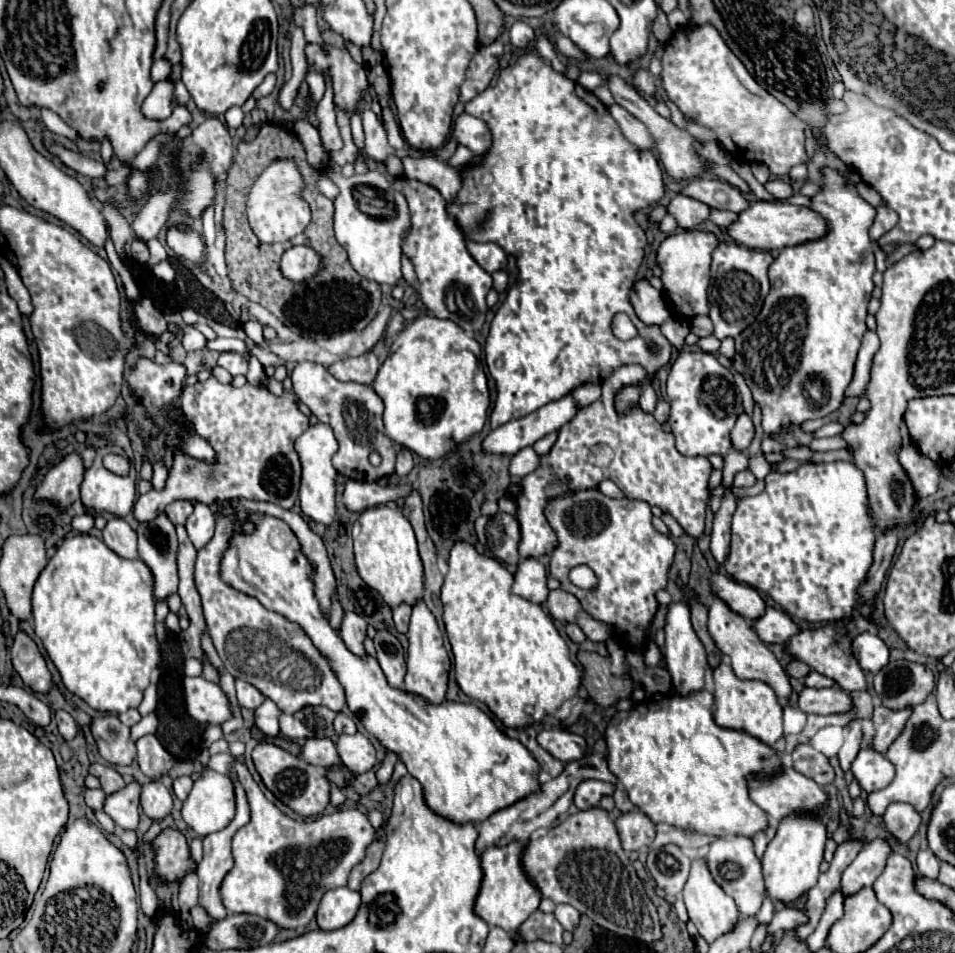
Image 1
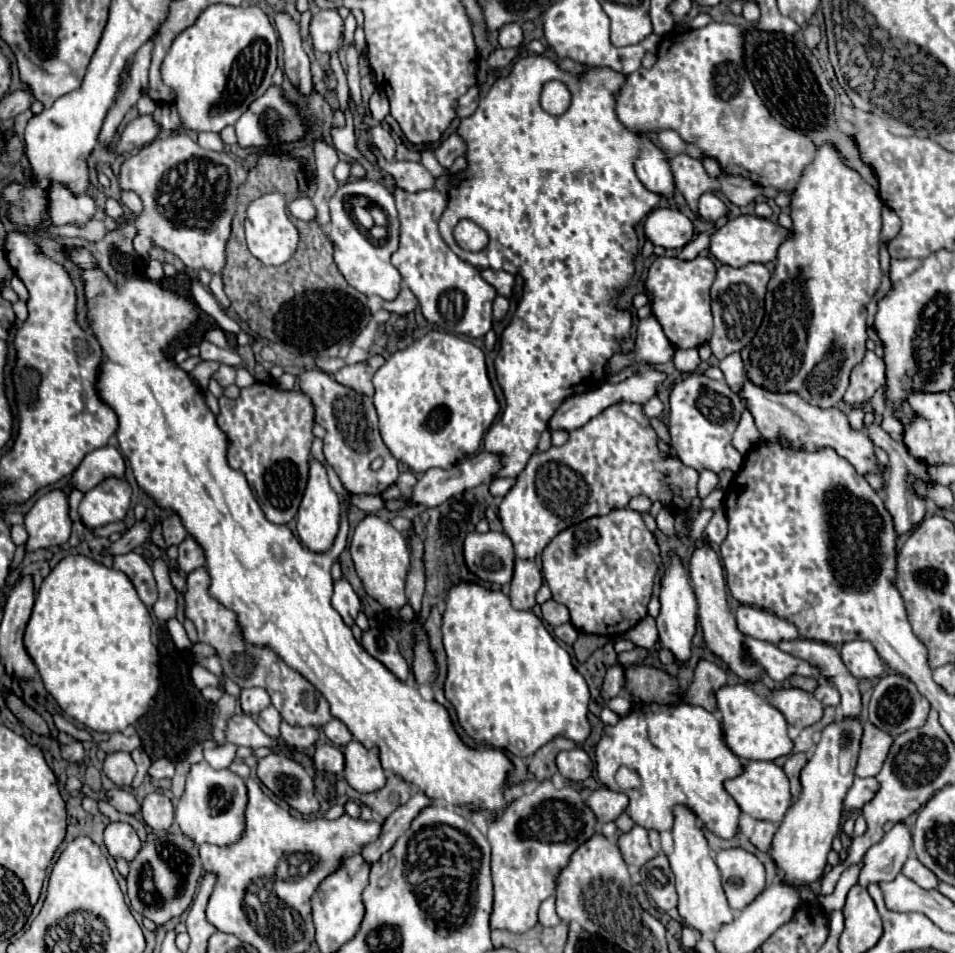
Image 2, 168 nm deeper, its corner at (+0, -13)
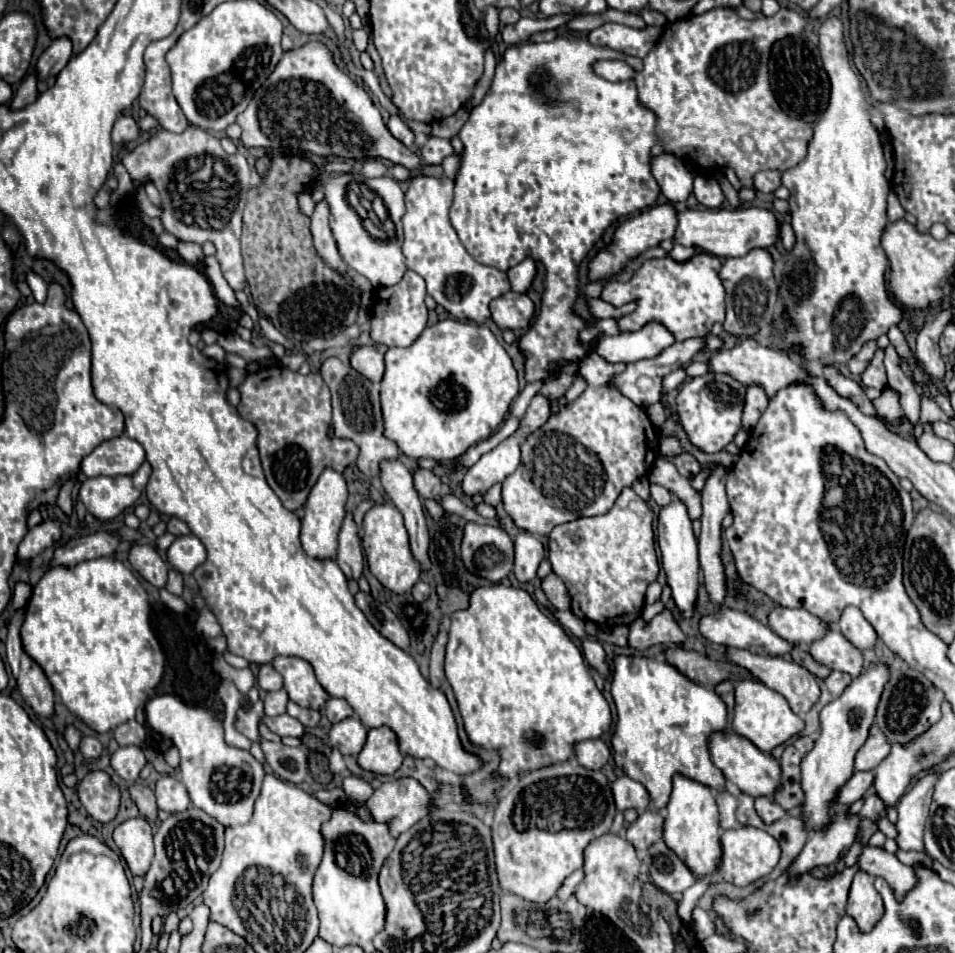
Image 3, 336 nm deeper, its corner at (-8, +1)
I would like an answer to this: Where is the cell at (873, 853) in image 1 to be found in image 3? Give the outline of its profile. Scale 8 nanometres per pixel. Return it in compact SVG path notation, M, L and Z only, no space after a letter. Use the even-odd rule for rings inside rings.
M926 772L918 782L902 796L898 804L898 848L900 850L918 850L924 852L924 822L926 822L926 810L932 802L934 784L938 780L938 772Z

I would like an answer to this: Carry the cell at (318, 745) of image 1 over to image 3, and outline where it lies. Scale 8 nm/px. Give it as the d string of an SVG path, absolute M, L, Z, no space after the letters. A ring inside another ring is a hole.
M350 716L332 726L330 746L340 750L342 754L356 756L366 742L366 734L368 734L366 726L356 716Z

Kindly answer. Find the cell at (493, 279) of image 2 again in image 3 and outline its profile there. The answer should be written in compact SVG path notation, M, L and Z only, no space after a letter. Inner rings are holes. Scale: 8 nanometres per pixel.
M526 258L518 266L508 270L508 278L514 292L528 292L534 276L536 276L536 262L532 258Z

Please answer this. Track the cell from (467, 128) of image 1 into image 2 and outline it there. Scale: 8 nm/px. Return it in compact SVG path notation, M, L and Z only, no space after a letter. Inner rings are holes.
M454 132L450 138L440 142L434 154L444 168L450 168L458 156L466 156L466 142L462 140L462 136L458 136L458 132Z

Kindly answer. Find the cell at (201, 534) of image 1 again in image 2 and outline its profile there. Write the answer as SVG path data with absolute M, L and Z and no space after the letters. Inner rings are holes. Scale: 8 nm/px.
M188 536L180 546L178 546L178 570L188 574L200 566L206 564L206 556L202 552L202 546L192 538Z

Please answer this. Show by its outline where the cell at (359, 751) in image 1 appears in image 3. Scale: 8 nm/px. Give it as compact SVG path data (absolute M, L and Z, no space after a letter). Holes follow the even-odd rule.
M388 726L368 730L368 740L358 754L358 764L374 774L394 774L404 756L398 748L398 736Z

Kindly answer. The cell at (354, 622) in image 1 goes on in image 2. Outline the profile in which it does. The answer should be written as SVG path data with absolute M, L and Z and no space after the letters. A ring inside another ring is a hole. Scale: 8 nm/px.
M338 580L334 582L334 596L332 596L332 606L334 610L342 616L344 624L352 626L358 612L360 612L360 600L358 596L354 594L352 586L348 584L348 580Z

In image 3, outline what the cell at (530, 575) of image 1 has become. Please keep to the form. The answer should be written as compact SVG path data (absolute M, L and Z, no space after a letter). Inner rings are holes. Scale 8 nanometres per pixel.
M518 532L514 536L514 574L520 582L530 582L536 578L538 564L544 560L544 546L530 532Z

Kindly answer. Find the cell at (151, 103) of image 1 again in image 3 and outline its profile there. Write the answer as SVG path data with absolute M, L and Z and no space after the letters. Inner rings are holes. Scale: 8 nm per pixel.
M120 116L112 128L112 142L114 144L126 144L126 142L136 140L138 134L140 134L140 128L138 128L136 120L130 116Z

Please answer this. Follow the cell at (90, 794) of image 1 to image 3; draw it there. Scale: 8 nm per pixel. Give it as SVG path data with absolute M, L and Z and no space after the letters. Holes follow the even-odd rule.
M92 770L78 782L78 796L86 812L100 824L112 822L120 810L120 788L102 770Z

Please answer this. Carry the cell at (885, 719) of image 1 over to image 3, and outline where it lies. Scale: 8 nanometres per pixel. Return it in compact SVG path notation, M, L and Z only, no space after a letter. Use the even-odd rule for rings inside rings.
M872 726L868 740L856 754L854 770L862 770L862 772L874 770L888 756L888 752L890 752L890 744L886 736L882 734L882 730L878 730L878 726Z

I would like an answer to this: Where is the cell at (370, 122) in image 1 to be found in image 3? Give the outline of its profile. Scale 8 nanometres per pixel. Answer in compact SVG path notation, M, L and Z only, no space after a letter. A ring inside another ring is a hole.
M390 116L388 120L388 130L396 140L400 140L404 146L414 148L414 132L400 120L400 116Z

